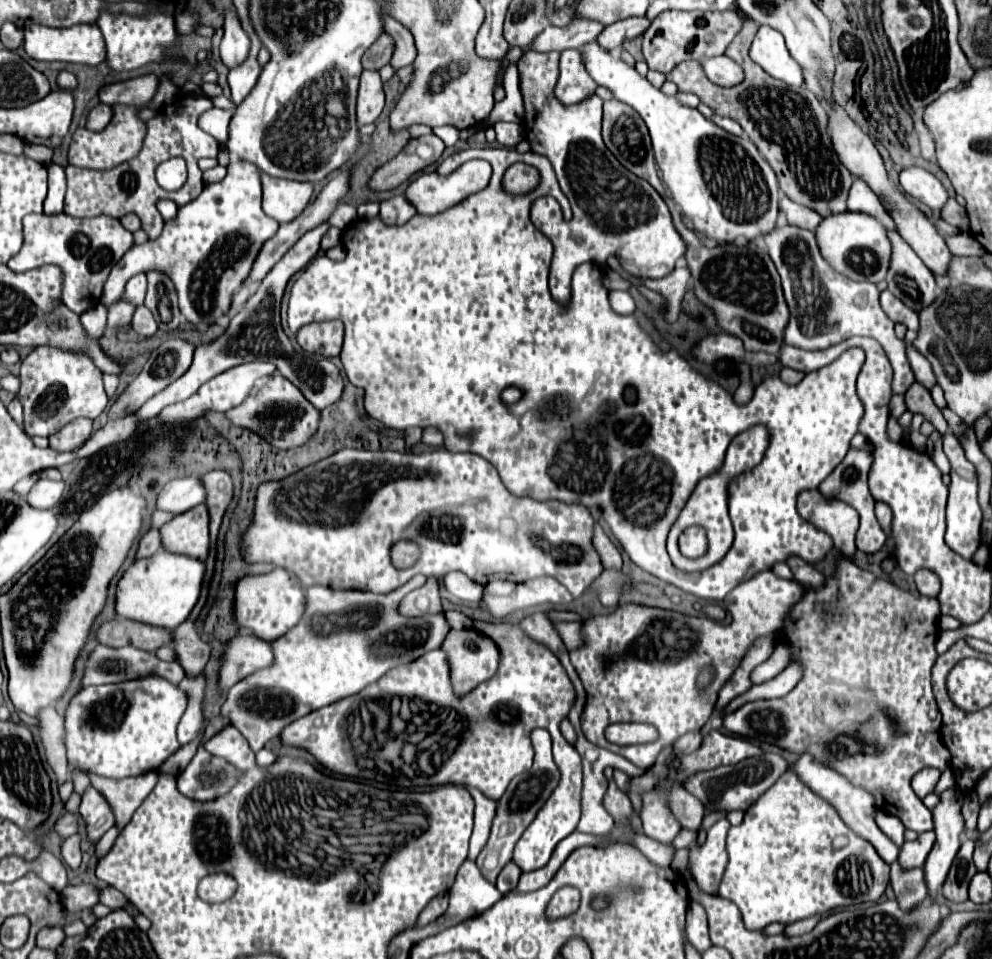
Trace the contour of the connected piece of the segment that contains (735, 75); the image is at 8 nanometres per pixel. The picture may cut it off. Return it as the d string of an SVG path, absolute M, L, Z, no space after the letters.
M712 56L712 58L698 58L706 76L718 86L736 86L742 82L742 68L728 56Z

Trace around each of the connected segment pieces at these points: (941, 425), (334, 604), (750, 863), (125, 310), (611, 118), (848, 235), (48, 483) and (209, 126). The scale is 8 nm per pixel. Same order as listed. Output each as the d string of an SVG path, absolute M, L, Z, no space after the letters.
M918 380L908 388L908 392L904 394L906 396L906 406L912 414L924 414L926 420L930 420L934 424L934 428L944 436L950 426L948 422L944 420L940 408L932 402L932 396L930 396L930 390L926 386L922 386Z
M414 576L410 582L400 586L398 590L390 594L372 594L372 592L356 592L356 590L342 590L334 592L326 586L312 586L306 590L308 596L308 608L302 616L302 622L294 626L288 634L274 640L274 666L270 670L258 670L238 684L234 684L228 692L228 698L222 706L222 714L232 720L232 724L242 732L242 736L248 740L250 748L256 754L256 762L260 766L270 766L276 760L276 754L264 744L278 736L288 724L294 720L306 716L312 710L318 710L322 706L334 704L342 698L360 694L366 686L378 682L386 672L390 672L396 666L408 664L412 660L418 660L424 654L424 622L418 618L402 616L398 610L400 600L426 584L426 576Z
M788 768L788 772L746 810L740 826L728 830L726 852L728 866L718 886L718 894L740 908L748 930L762 930L772 922L792 924L814 914L826 914L834 908L874 902L884 894L890 882L890 866L882 862L874 846L854 834L842 822L834 806L814 794L792 768Z
M116 302L116 306L108 308L108 330L106 336L112 334L116 330L116 326L124 326L132 322L132 316L136 312L136 304L132 302Z
M608 100L604 102L604 124L602 124L602 138L608 146L608 150L618 158L618 162L630 170L632 174L636 174L638 178L648 180L658 192L662 192L664 196L664 184L658 178L658 170L656 170L656 162L654 162L654 154L652 154L652 144L650 144L650 134L648 128L644 124L644 120L626 104L618 102L618 100Z
M852 210L834 214L822 220L822 226L818 226L816 238L824 258L840 274L846 274L848 278L858 282L872 282L872 284L878 284L886 278L890 270L892 242L888 238L886 226L876 216L866 212L852 212Z
M42 478L42 480L38 480L36 482L36 486L28 492L28 502L30 504L34 504L36 508L54 508L58 502L60 502L60 498L62 498L62 494L64 494L64 482L60 480L60 482L54 482L54 480L46 480L46 478Z
M208 110L206 114L202 114L202 118L198 120L198 124L202 126L202 130L206 130L208 134L212 134L214 138L218 138L218 142L224 146L228 140L228 122L232 118L232 110Z

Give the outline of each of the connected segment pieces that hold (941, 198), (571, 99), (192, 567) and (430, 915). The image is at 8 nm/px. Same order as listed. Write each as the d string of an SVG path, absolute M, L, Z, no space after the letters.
M910 166L900 172L900 186L906 194L924 202L932 210L932 214L936 214L936 210L942 210L950 198L942 182L934 174L918 166Z
M562 50L560 52L560 76L554 88L556 98L564 106L578 104L590 98L596 92L598 84L586 74L582 66L582 58L578 58L578 50Z
M160 550L150 558L140 558L124 572L124 576L118 582L116 612L118 616L130 620L140 620L152 626L174 630L182 622L186 622L190 612L194 610L200 598L204 572L206 572L206 564L186 554L172 554Z
M440 894L438 898L434 898L426 910L422 910L422 914L418 916L418 926L426 926L430 922L434 922L436 918L440 918L448 908L448 894Z

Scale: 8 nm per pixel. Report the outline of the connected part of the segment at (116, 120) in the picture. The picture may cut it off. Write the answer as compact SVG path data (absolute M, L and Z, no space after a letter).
M114 106L114 116L110 124L102 132L94 132L88 128L78 128L72 136L68 162L82 168L96 168L96 170L108 170L114 168L120 162L126 162L138 154L142 140L146 134L144 122L136 116L136 108L132 106Z

